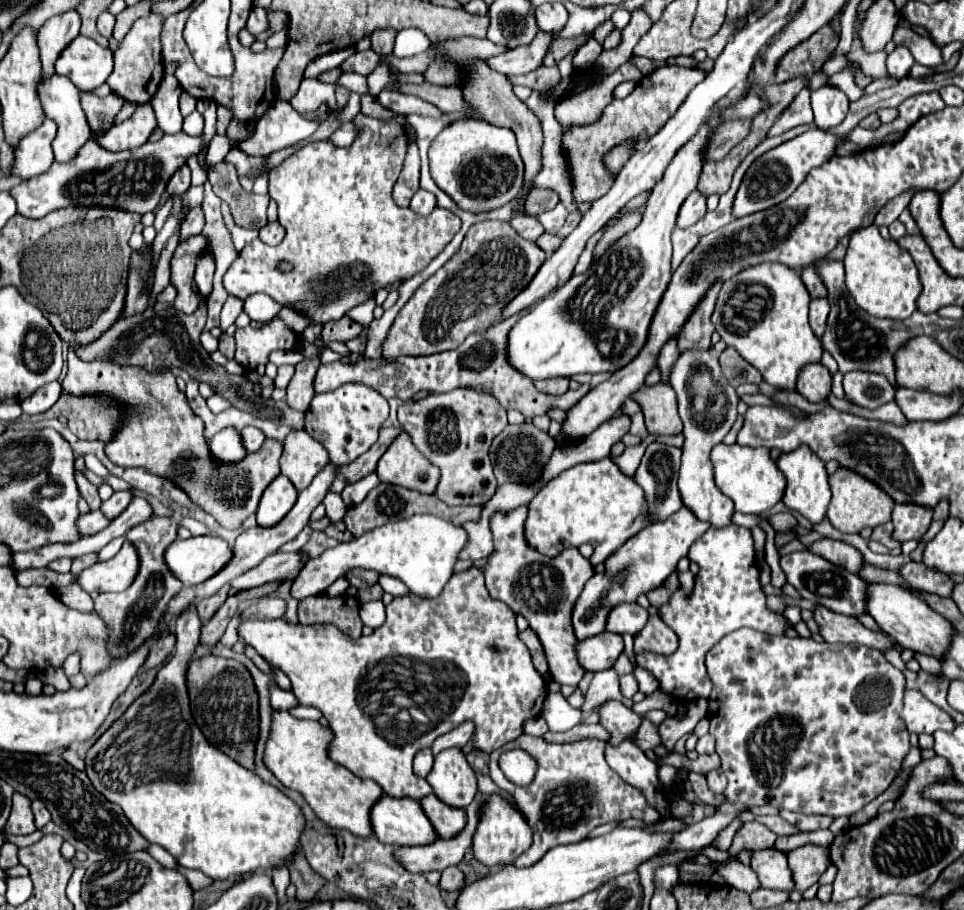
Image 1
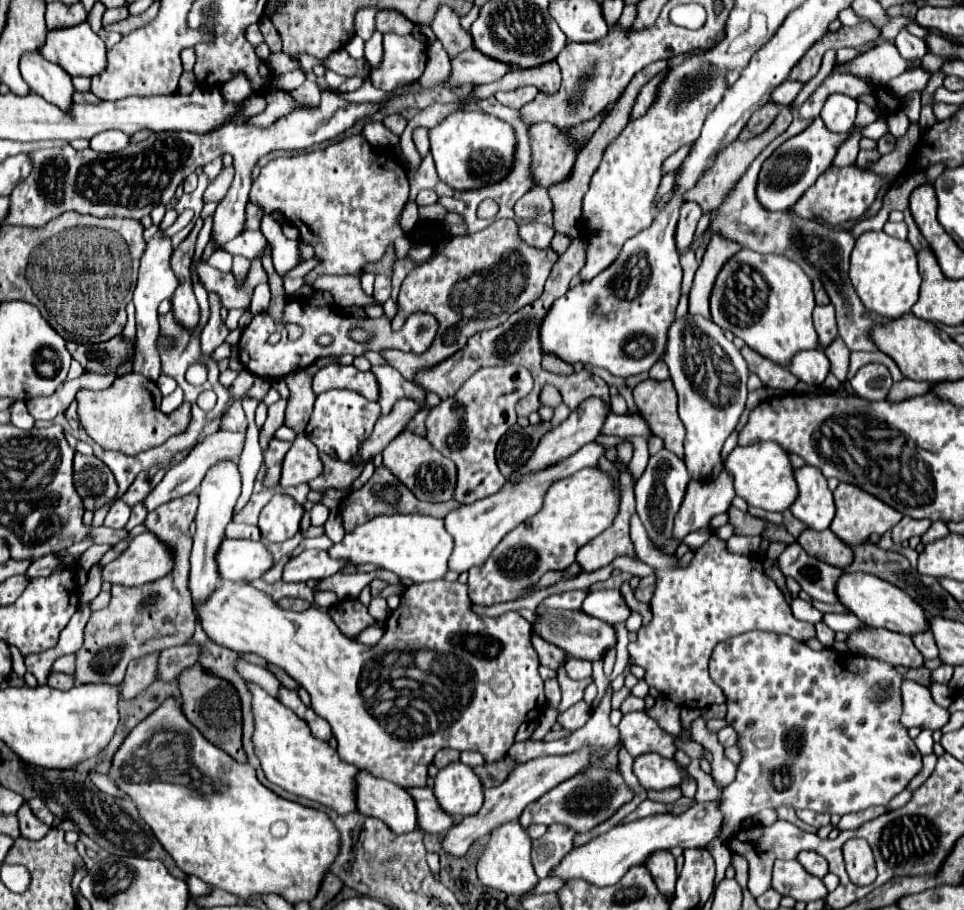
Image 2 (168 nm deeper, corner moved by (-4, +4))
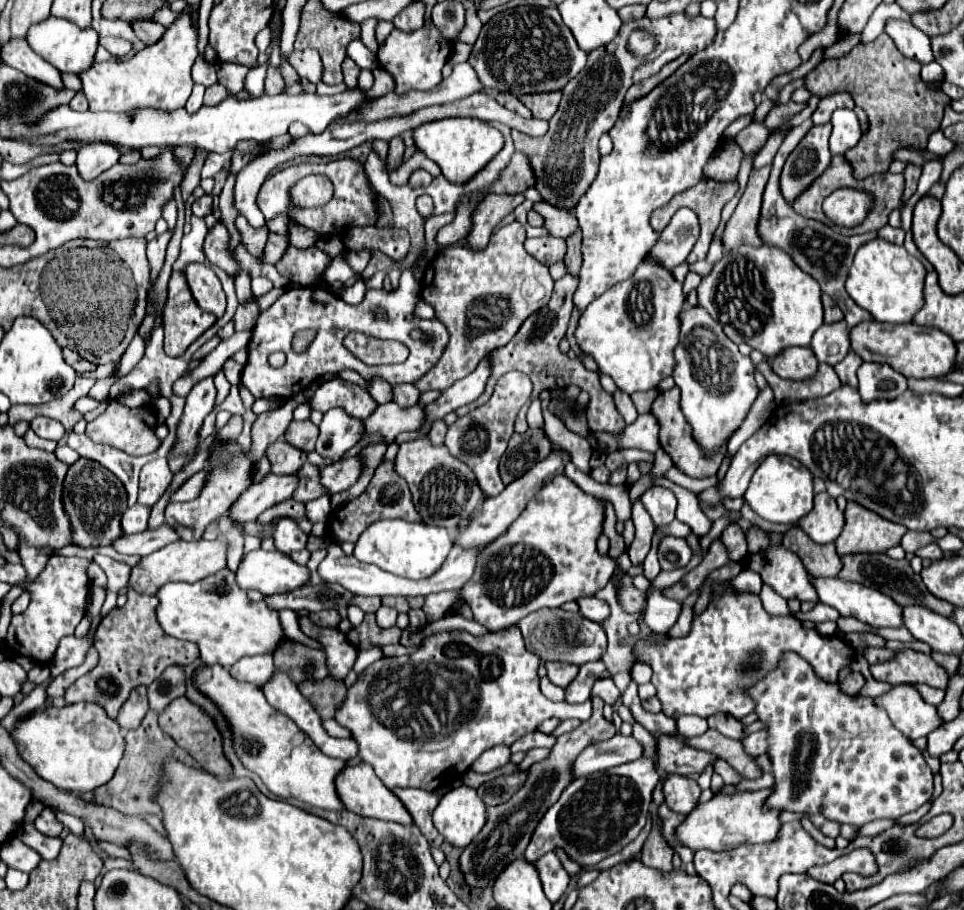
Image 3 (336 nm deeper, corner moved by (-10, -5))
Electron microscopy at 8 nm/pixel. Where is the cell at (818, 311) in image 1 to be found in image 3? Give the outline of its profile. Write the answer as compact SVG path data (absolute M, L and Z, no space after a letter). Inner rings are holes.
M844 320L834 324L822 324L820 330L812 336L810 348L818 358L818 362L826 362L834 366L840 360L844 360L844 356L850 352L848 326L844 324Z

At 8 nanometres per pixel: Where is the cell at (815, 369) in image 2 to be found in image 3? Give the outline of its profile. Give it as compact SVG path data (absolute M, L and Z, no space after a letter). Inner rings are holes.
M788 348L788 352L770 358L768 364L780 378L788 380L806 380L818 368L818 360L810 348Z

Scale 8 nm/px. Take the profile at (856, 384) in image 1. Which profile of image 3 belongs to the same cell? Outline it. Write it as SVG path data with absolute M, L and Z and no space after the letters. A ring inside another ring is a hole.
M864 362L858 368L858 382L860 382L858 390L864 402L878 398L892 400L908 388L906 378L900 372L896 372L888 364L876 364L876 362Z

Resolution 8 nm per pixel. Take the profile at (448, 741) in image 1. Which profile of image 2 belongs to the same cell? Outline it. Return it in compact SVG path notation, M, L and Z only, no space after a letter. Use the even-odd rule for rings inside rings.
M442 749L442 751L438 751L438 755L434 757L434 765L436 765L438 769L442 769L442 767L446 767L448 763L458 761L459 758L460 753L458 753L458 751L454 751L454 749Z

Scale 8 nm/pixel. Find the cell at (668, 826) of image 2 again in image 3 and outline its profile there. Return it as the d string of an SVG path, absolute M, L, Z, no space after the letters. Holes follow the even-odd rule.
M756 790L756 792L736 792L736 794L716 794L712 800L698 804L686 820L678 826L676 836L688 848L702 850L728 850L742 844L762 844L774 842L782 828L780 810L768 810L766 798L772 790Z

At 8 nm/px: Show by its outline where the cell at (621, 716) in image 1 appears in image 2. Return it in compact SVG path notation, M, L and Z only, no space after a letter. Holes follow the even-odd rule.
M630 711L624 713L620 725L620 739L624 749L636 757L642 753L658 753L662 757L674 757L674 737L668 735L660 725L646 715L646 711Z

